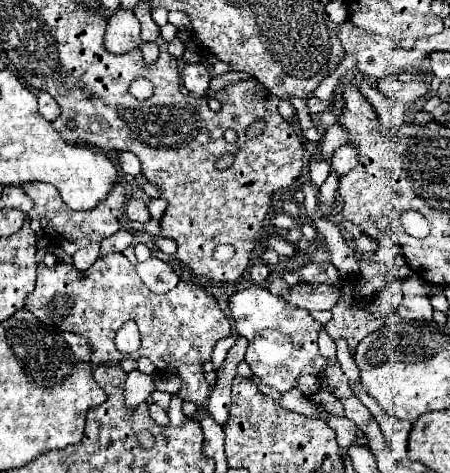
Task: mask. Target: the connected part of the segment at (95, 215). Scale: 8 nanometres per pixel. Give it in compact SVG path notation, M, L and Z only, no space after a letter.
M29 182L23 186L23 190L27 194L31 194L33 202L35 202L35 210L31 210L31 218L37 218L41 222L41 228L47 236L47 240L53 246L63 248L69 256L83 248L89 242L101 242L103 238L115 234L121 226L119 226L119 214L121 208L125 204L125 188L121 184L113 184L111 192L105 196L105 200L101 200L95 208L91 210L71 210L67 206L63 206L63 200L59 196L59 192L55 190L55 186L51 184L43 184L43 182Z

